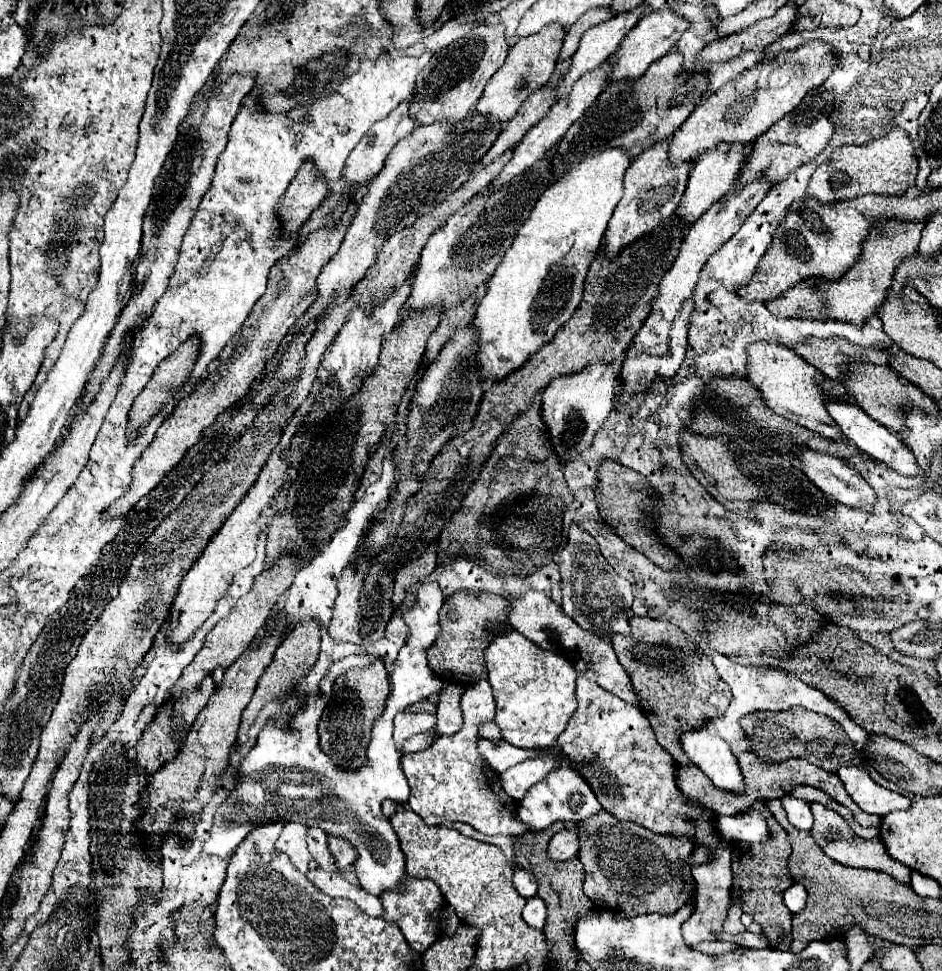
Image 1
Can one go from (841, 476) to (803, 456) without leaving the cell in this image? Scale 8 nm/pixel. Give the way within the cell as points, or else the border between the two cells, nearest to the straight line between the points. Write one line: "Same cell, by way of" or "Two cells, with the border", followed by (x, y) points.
Same cell, by way of (840, 473)

